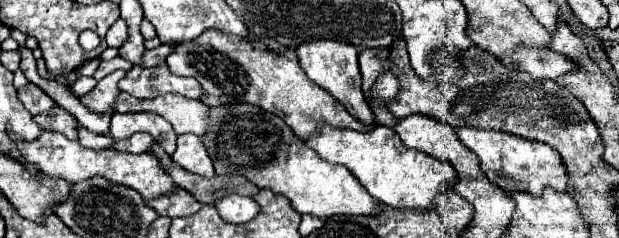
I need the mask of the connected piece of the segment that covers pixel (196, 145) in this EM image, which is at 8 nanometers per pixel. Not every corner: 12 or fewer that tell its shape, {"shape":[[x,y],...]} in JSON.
{"shape":[[197,134],[177,136],[171,156],[181,168],[211,178],[207,148]]}

